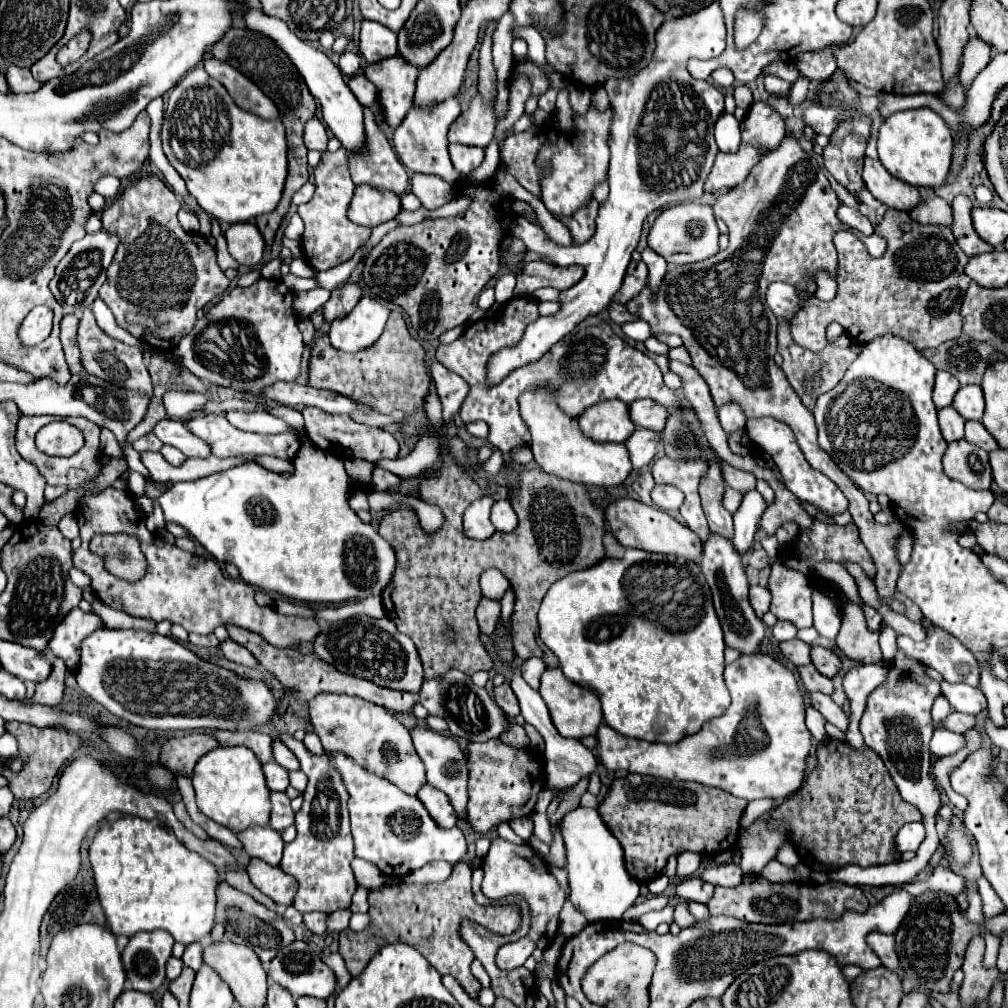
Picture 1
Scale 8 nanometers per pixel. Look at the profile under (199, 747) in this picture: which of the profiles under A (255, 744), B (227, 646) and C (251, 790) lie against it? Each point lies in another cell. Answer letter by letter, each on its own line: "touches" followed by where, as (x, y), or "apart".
A: touches (216, 738)
B: apart
C: touches (201, 757)

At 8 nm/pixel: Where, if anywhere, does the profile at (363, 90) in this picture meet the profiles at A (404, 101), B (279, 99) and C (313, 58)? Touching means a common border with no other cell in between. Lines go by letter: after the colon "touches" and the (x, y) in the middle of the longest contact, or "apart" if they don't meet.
A: touches (371, 83)
B: apart
C: touches (353, 93)

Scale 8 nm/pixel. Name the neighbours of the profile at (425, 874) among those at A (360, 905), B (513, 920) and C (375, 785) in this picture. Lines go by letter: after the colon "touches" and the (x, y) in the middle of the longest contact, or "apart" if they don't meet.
A: apart
B: touches (430, 882)
C: touches (425, 864)

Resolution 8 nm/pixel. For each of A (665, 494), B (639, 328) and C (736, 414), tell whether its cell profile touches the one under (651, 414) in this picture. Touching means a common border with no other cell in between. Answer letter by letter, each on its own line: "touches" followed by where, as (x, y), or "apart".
A: apart
B: apart
C: apart

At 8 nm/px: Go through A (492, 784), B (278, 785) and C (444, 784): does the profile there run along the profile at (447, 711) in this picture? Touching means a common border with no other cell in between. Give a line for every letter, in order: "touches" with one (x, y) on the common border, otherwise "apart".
A: touches (482, 741)
B: apart
C: touches (455, 738)

